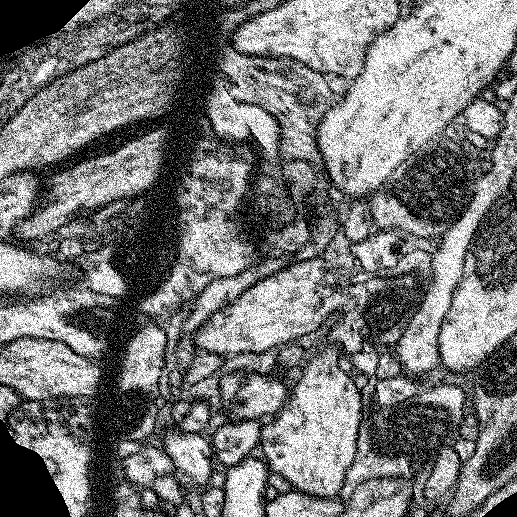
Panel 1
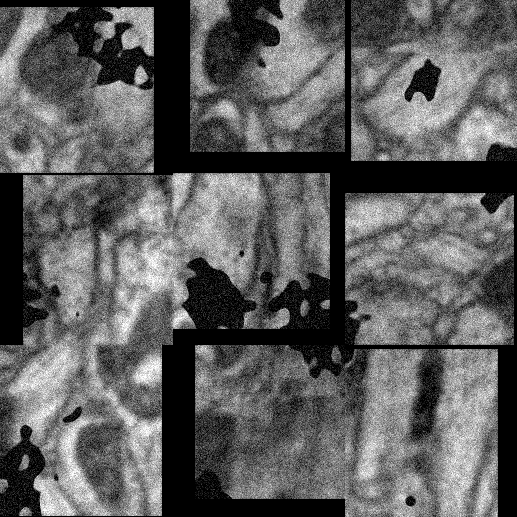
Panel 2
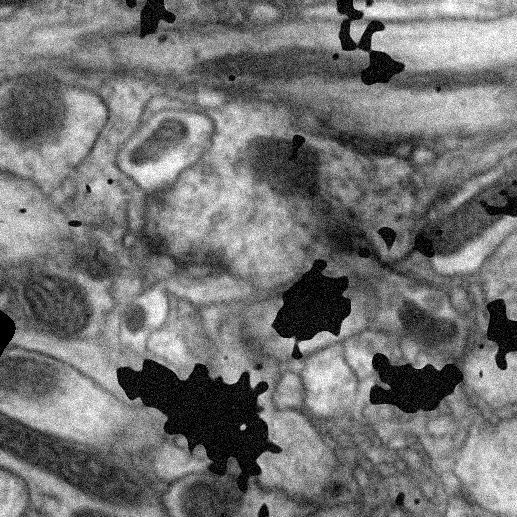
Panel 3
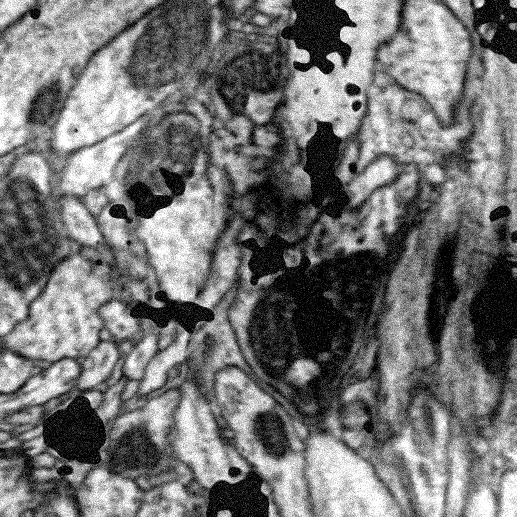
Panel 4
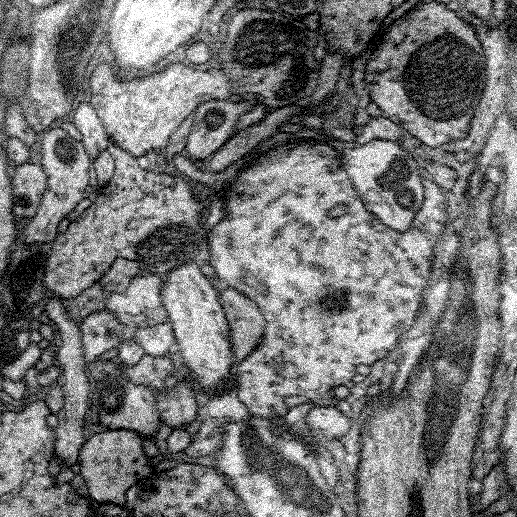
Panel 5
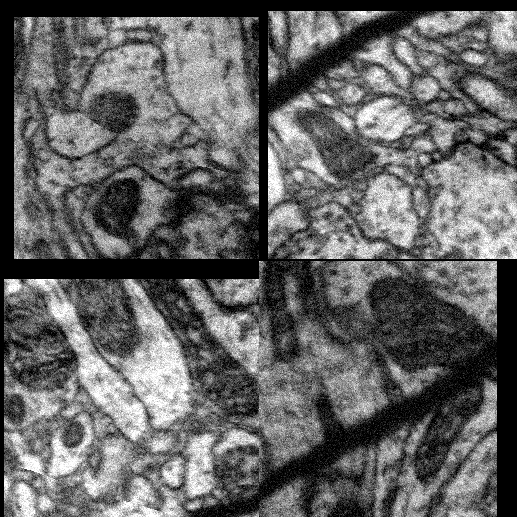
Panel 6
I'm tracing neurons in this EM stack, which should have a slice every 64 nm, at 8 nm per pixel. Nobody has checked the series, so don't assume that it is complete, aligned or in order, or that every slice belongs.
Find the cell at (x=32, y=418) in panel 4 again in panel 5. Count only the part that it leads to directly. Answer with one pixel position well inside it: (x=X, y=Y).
(x=48, y=379)

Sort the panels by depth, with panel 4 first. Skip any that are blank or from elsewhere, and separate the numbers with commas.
4, 1, 2, 6, 3, 5

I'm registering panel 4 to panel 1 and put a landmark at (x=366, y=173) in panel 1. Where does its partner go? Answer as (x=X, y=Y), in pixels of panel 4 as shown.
(x=306, y=106)

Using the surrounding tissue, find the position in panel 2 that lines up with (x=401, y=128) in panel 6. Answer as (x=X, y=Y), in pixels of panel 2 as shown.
(x=450, y=265)

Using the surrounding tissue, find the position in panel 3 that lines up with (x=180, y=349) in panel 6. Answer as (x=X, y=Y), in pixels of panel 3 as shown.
(x=60, y=437)

